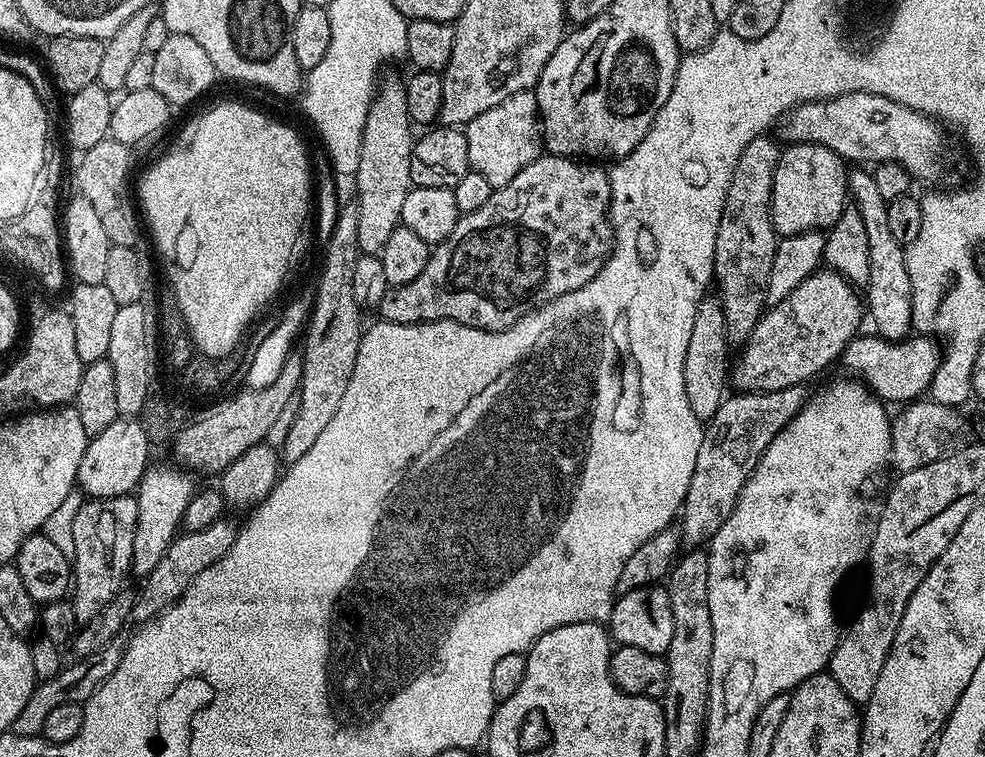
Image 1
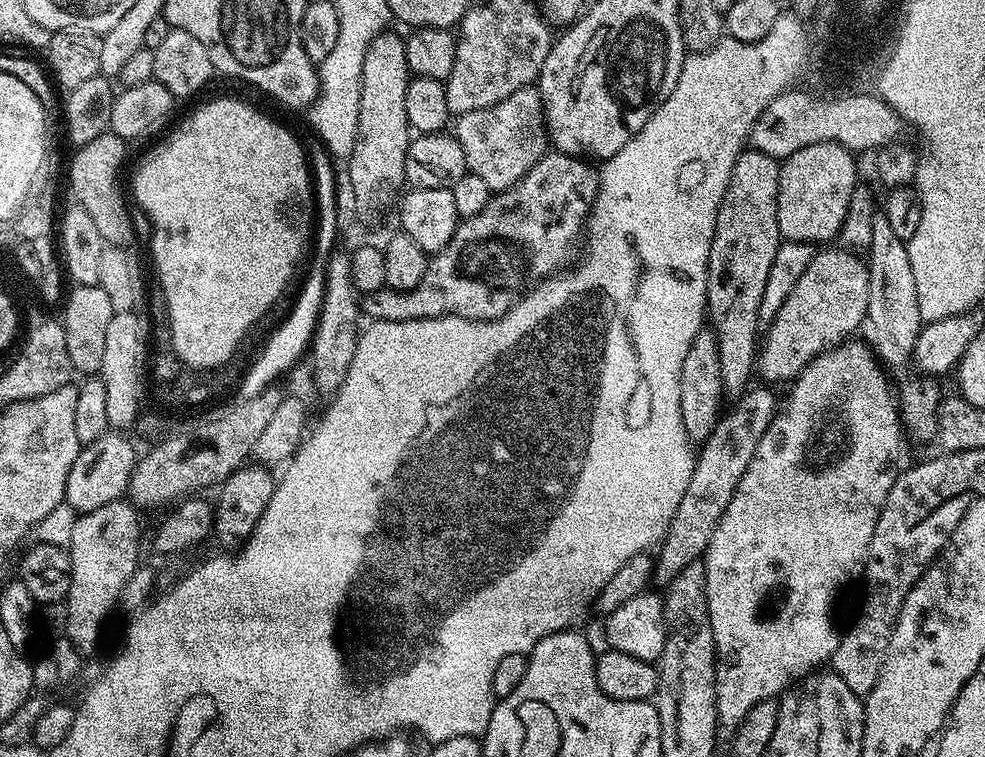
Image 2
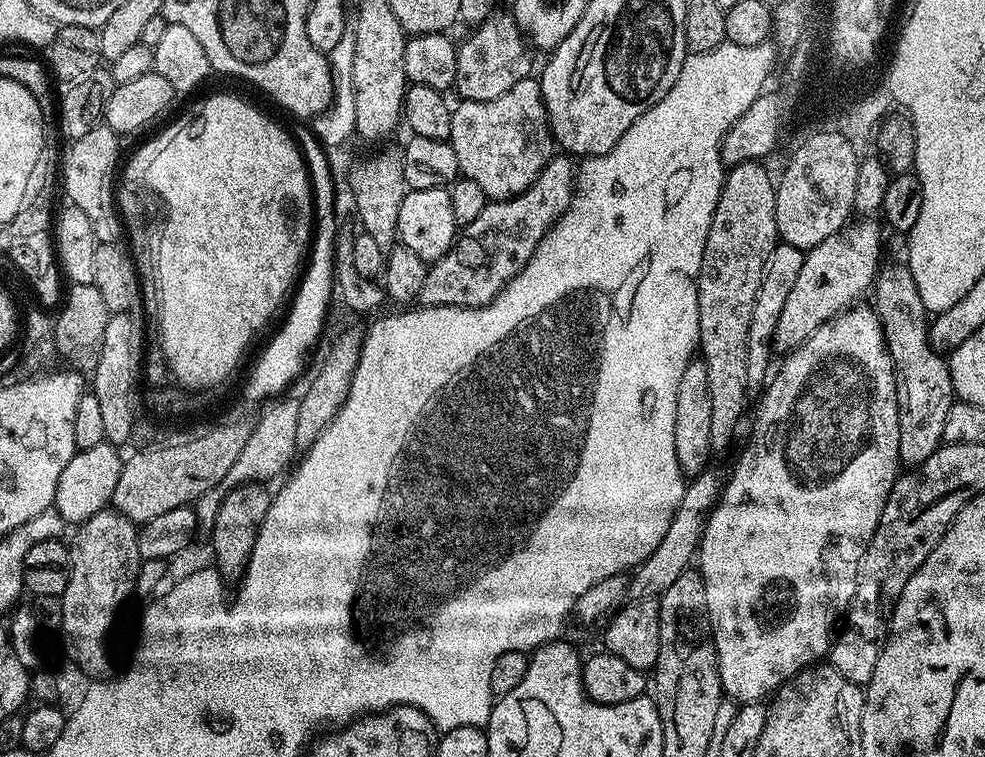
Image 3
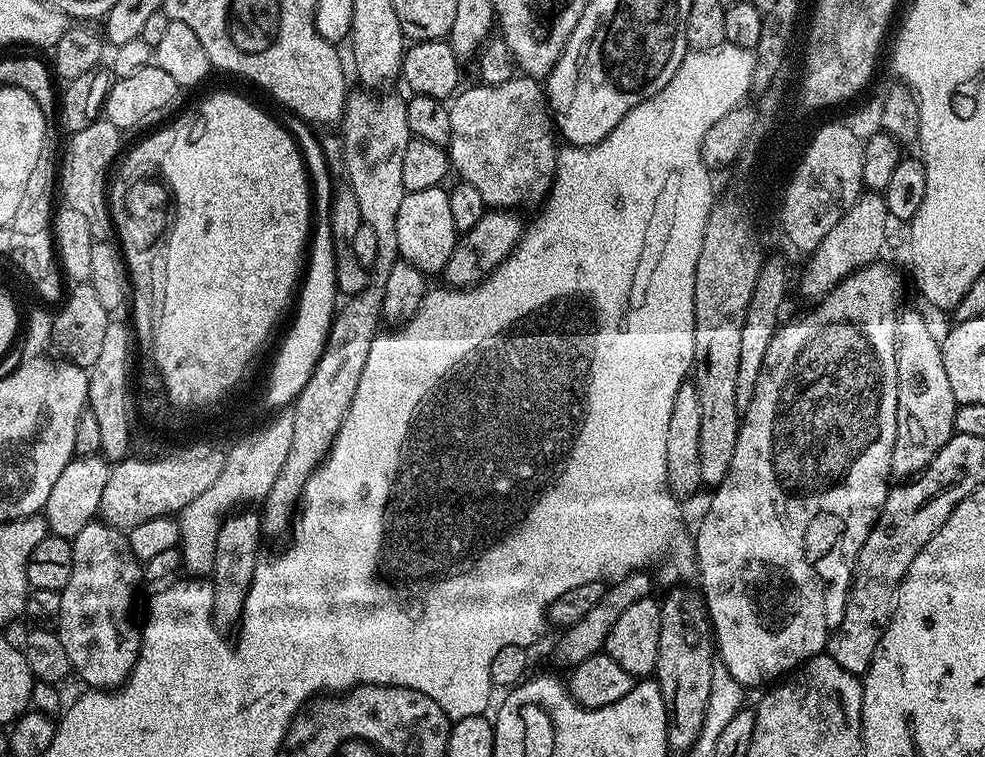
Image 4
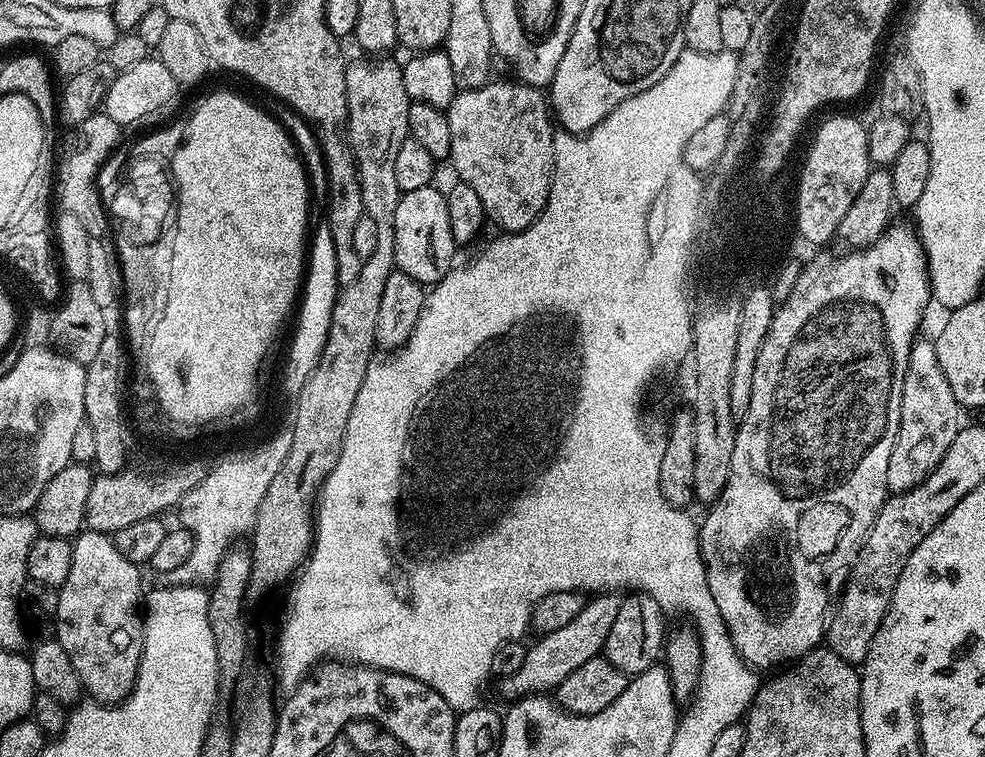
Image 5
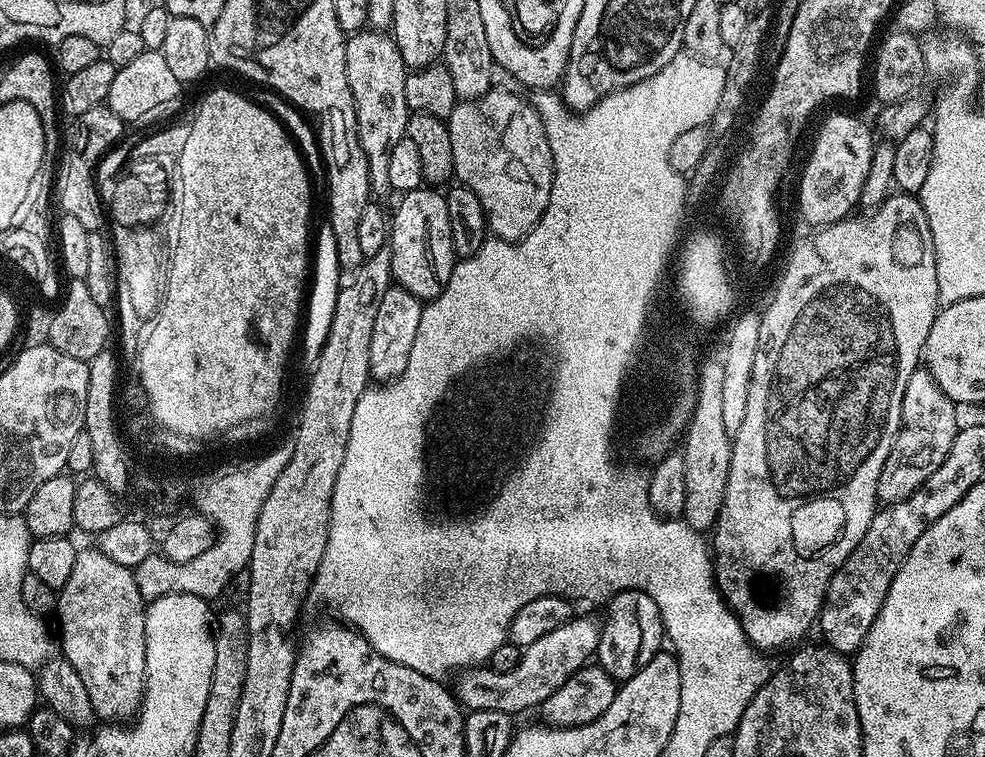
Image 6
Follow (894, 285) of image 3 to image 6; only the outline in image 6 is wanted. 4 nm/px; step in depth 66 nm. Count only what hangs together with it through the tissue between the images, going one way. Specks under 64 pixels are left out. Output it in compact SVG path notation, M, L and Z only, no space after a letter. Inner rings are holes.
M916 366L909 371L902 398L900 429L890 454L886 454L882 474L878 474L876 499L881 505L897 504L910 498L910 494L914 494L914 490L918 490L918 486L922 486L922 482L926 482L926 478L946 462L946 454L950 454L950 446L954 446L958 431L956 412L957 404L942 394L938 382L934 382L927 368Z

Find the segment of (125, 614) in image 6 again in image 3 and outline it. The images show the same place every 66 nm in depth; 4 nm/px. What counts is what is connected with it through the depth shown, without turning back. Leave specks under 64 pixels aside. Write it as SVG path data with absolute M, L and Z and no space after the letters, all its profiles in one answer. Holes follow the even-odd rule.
M105 510L94 514L90 519L79 525L76 541L71 541L72 569L70 582L60 597L62 606L62 622L58 629L59 635L64 635L64 648L68 656L84 672L89 672L92 678L105 675L108 668L108 635L112 632L112 623L124 604L124 599L130 597L136 590L138 570L142 563L138 550L140 537L137 525L127 520L124 515L115 510Z

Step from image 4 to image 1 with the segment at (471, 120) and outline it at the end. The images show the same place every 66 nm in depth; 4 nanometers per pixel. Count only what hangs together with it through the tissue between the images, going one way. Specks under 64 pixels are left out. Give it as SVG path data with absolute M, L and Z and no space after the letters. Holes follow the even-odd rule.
M519 92L498 106L490 106L486 114L478 114L464 129L471 171L482 174L493 189L506 186L530 162L542 155L542 128L536 106L536 93Z

